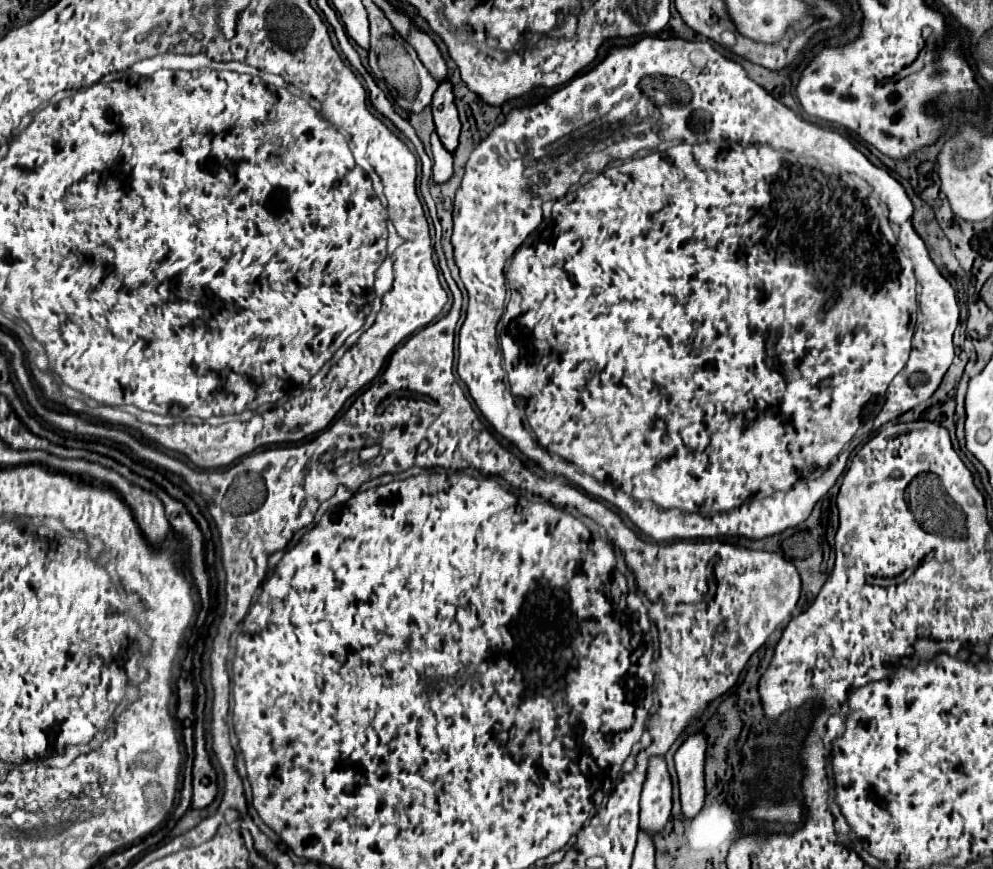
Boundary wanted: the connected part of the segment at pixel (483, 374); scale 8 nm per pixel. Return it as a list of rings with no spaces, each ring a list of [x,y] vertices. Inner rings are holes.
[[[645,36],[645,38],[641,38],[637,44],[633,44],[633,46],[623,46],[623,48],[611,48],[609,50],[609,54],[605,56],[605,60],[603,62],[599,62],[595,68],[591,68],[589,72],[585,72],[585,74],[581,74],[581,76],[575,76],[569,84],[565,84],[565,86],[561,86],[561,88],[557,88],[551,96],[547,96],[547,98],[543,98],[539,104],[535,104],[535,106],[527,106],[527,108],[515,108],[515,110],[511,110],[509,112],[509,116],[507,116],[507,120],[501,124],[501,126],[497,126],[473,152],[471,152],[471,156],[469,156],[469,160],[467,160],[467,166],[465,166],[465,176],[463,176],[463,182],[461,182],[461,186],[459,186],[459,190],[457,190],[457,196],[455,196],[455,202],[453,202],[453,222],[455,222],[455,226],[453,226],[453,236],[451,236],[451,242],[453,242],[453,250],[455,250],[455,262],[457,262],[457,266],[459,266],[459,272],[461,272],[461,280],[463,280],[463,284],[465,284],[465,288],[467,288],[467,292],[469,292],[469,310],[467,310],[467,318],[465,318],[465,322],[463,322],[463,326],[461,326],[461,332],[459,332],[459,359],[457,362],[457,372],[459,374],[459,378],[465,382],[465,386],[469,388],[469,394],[473,396],[473,401],[476,404],[477,408],[479,408],[480,413],[487,418],[487,422],[495,428],[495,432],[497,434],[501,434],[503,438],[507,438],[507,440],[511,440],[527,458],[531,458],[531,460],[535,460],[545,472],[549,472],[549,474],[559,474],[559,476],[565,476],[569,482],[587,494],[591,494],[591,496],[595,496],[595,498],[601,498],[601,500],[605,500],[605,502],[609,502],[609,504],[613,504],[613,506],[617,506],[623,514],[627,514],[627,518],[643,532],[643,534],[647,534],[647,536],[651,536],[653,540],[657,540],[657,542],[661,542],[661,540],[691,540],[691,538],[717,538],[717,536],[743,536],[743,538],[747,538],[747,540],[761,540],[761,538],[767,538],[767,536],[773,536],[773,534],[781,534],[783,530],[787,530],[787,528],[795,528],[797,524],[801,524],[801,522],[805,522],[807,520],[807,516],[811,514],[811,510],[813,510],[813,506],[815,506],[815,502],[823,496],[823,494],[827,494],[829,492],[829,488],[837,482],[837,478],[843,474],[843,470],[845,470],[845,466],[848,465],[850,452],[845,451],[841,453],[843,450],[843,446],[855,436],[855,432],[865,424],[865,420],[869,418],[869,416],[877,416],[875,418],[875,428],[879,428],[881,424],[885,424],[885,422],[889,422],[889,420],[895,420],[895,418],[899,418],[901,414],[905,414],[907,410],[911,410],[911,408],[915,408],[917,404],[921,404],[923,400],[927,400],[927,398],[931,398],[933,396],[933,392],[939,388],[939,384],[941,384],[941,380],[943,380],[943,376],[945,376],[945,372],[949,370],[949,366],[951,366],[951,362],[953,362],[953,358],[955,358],[955,348],[953,348],[953,342],[951,342],[951,338],[953,338],[953,332],[955,332],[955,328],[957,328],[957,324],[959,324],[959,306],[957,306],[957,300],[955,300],[955,290],[953,290],[953,286],[941,276],[941,272],[937,270],[937,266],[933,264],[933,260],[929,258],[929,250],[927,250],[927,246],[923,244],[923,240],[917,236],[917,232],[913,230],[913,224],[911,224],[911,214],[913,214],[913,204],[911,204],[911,200],[905,196],[905,190],[903,190],[903,186],[887,172],[887,170],[883,170],[883,168],[877,168],[877,166],[873,166],[845,136],[841,136],[839,132],[833,132],[831,130],[830,125],[825,126],[825,120],[823,118],[817,118],[817,116],[811,116],[807,113],[801,113],[802,107],[797,98],[794,97],[791,93],[788,94],[788,102],[792,100],[792,107],[787,108],[787,106],[779,99],[774,97],[772,94],[767,94],[759,84],[755,84],[749,76],[747,76],[747,72],[743,70],[743,66],[741,64],[737,64],[735,60],[731,60],[731,58],[725,58],[723,54],[719,54],[709,42],[687,42],[687,40],[681,40],[681,38],[667,38],[667,40],[663,40],[663,38],[655,38],[655,36]],[[667,140],[681,140],[681,144],[675,144],[673,148],[669,148],[667,152],[653,152],[653,154],[647,154],[647,156],[643,156],[643,158],[631,158],[631,156],[635,156],[641,148],[645,148],[645,142],[647,142],[647,146],[649,148],[655,148],[655,146],[659,146],[661,142],[667,142]],[[613,160],[627,160],[627,162],[623,162],[621,166],[607,166],[609,162],[613,162]],[[585,172],[599,172],[593,180],[589,180],[587,184],[583,184],[583,186],[579,186],[575,192],[567,192],[567,188],[569,186],[573,186],[573,184],[577,184],[577,180],[585,174]],[[555,196],[557,198],[561,198],[561,200],[557,200],[555,204],[553,204],[553,210],[551,210],[551,216],[549,216],[549,220],[541,220],[541,204],[543,202],[547,202],[547,200],[555,200]],[[879,198],[881,198],[881,202],[885,202],[887,204],[887,208],[889,208],[889,220],[893,222],[893,224],[899,224],[899,236],[895,238],[895,234],[893,234],[893,230],[891,230],[891,226],[889,226],[889,220],[887,220],[887,214],[883,214],[885,212],[885,208],[883,208],[883,204],[879,202]],[[843,254],[845,254],[845,258],[849,260],[849,280],[841,280],[841,260],[843,260]],[[817,468],[827,468],[823,474],[821,474],[821,480],[801,480],[801,478],[805,478],[807,474],[811,474],[813,470],[817,470]]]

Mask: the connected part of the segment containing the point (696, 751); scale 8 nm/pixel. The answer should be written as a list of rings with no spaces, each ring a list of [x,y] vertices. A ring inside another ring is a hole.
[[[691,734],[681,748],[675,752],[675,770],[679,780],[679,800],[681,812],[685,818],[695,818],[703,808],[705,800],[705,782],[703,782],[703,764],[705,764],[705,736]]]

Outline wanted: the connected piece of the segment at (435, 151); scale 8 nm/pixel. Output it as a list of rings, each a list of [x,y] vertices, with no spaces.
[[[431,136],[431,154],[433,154],[433,180],[445,184],[453,176],[453,156],[443,148],[439,136]]]

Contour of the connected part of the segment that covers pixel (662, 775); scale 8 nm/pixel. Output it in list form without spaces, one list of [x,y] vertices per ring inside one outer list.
[[[653,756],[649,762],[649,774],[641,794],[641,818],[639,828],[649,836],[661,834],[671,814],[671,778],[667,764],[661,756]]]

